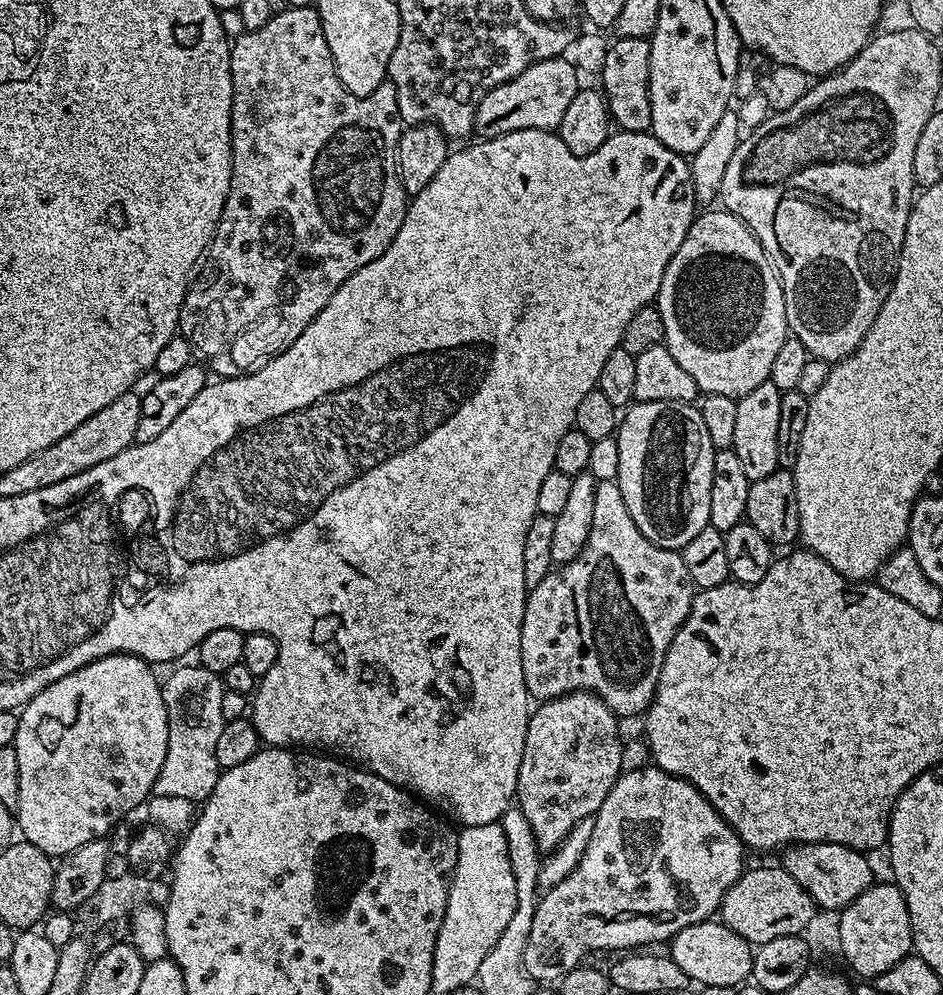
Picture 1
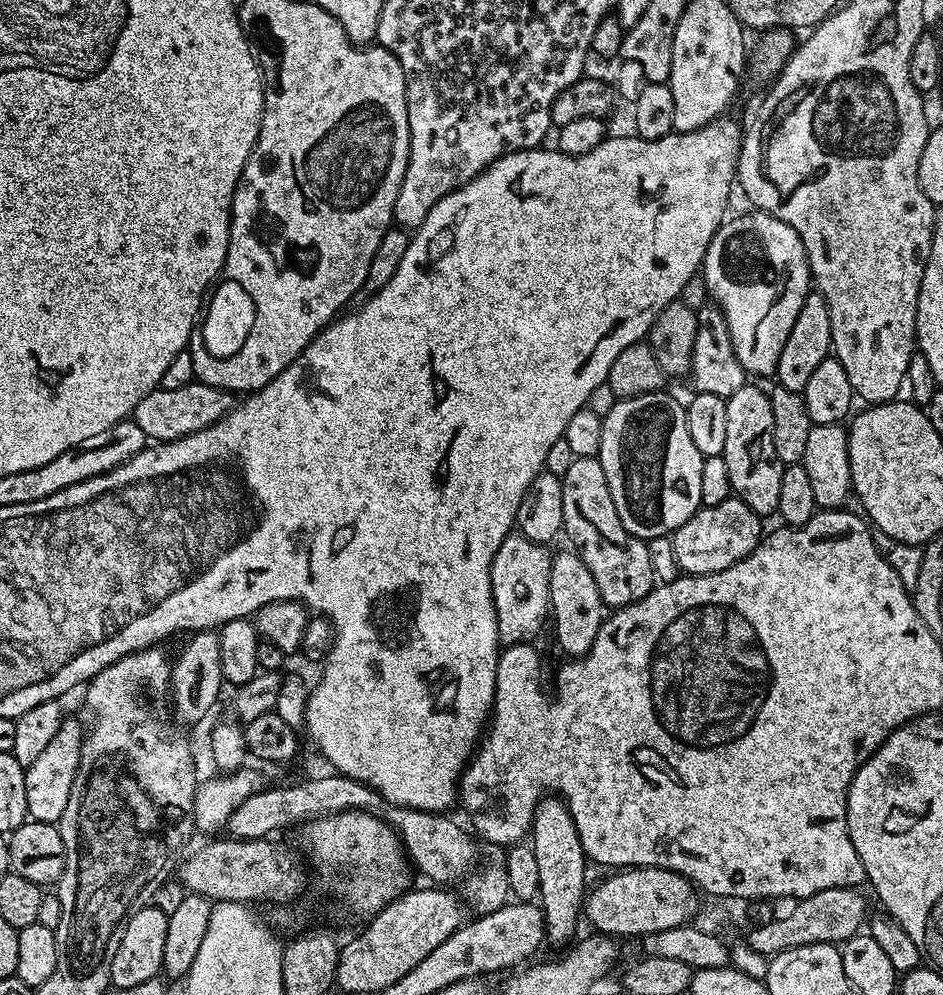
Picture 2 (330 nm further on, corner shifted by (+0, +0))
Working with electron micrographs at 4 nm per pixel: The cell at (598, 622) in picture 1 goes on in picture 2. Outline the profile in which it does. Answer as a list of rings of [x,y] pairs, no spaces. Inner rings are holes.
[[[577,456],[570,470],[560,477],[562,482],[562,518],[564,519],[563,535],[574,551],[586,562],[586,570],[594,574],[594,582],[598,582],[598,594],[602,594],[605,605],[615,610],[627,604],[636,604],[657,583],[654,570],[650,566],[650,550],[647,543],[639,540],[634,534],[622,526],[622,518],[618,518],[618,510],[614,510],[614,498],[610,498],[610,486],[606,482],[606,470],[602,470],[602,462],[595,456]]]

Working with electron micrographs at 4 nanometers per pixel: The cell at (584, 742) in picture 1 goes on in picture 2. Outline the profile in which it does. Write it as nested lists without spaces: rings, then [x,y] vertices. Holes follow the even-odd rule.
[[[574,550],[556,552],[550,566],[550,628],[556,631],[556,644],[568,658],[583,658],[588,655],[590,646],[594,646],[594,638],[598,638],[598,630],[606,619],[606,605],[602,594],[598,594],[598,582],[594,582],[594,574],[586,570],[586,562]]]

